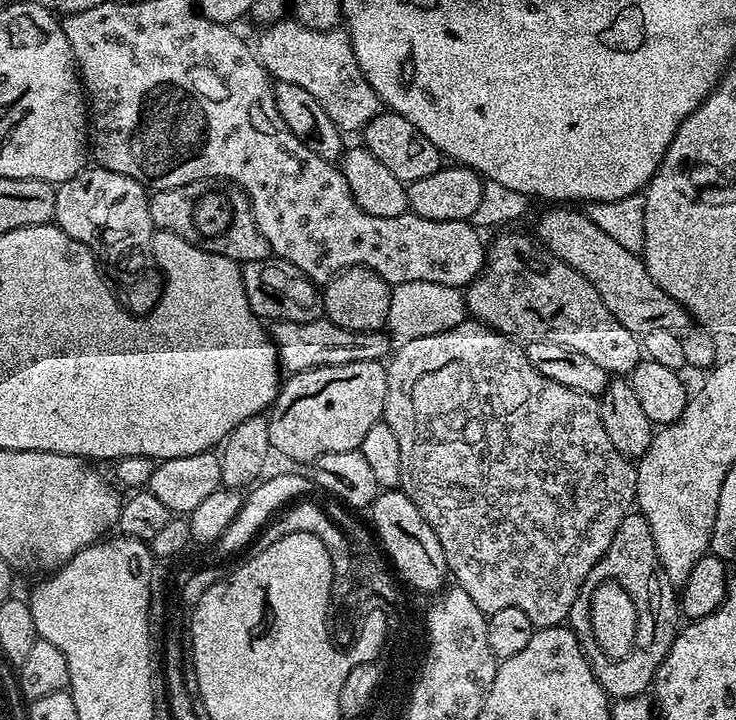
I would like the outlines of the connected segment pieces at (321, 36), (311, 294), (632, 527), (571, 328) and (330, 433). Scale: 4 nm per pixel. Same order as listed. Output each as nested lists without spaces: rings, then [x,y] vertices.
[[[285,18],[267,25],[263,31],[258,55],[269,76],[285,84],[302,86],[302,90],[314,94],[314,98],[318,98],[318,106],[330,114],[341,133],[359,133],[382,111],[380,98],[364,77],[352,38],[343,27],[323,32],[301,24],[295,18]]]
[[[269,255],[266,260],[249,260],[243,265],[240,277],[252,313],[265,321],[289,320],[294,323],[310,323],[324,316],[321,289],[309,276],[302,274],[302,270],[294,266],[294,262],[286,262],[274,255]]]
[[[630,514],[622,526],[618,526],[604,557],[596,563],[594,570],[590,570],[590,574],[586,574],[567,618],[572,633],[588,658],[592,673],[609,697],[621,700],[627,696],[642,696],[653,687],[656,671],[666,658],[678,631],[676,616],[678,592],[670,578],[666,578],[666,570],[654,546],[654,534],[650,534],[650,526],[644,516]]]
[[[508,232],[505,236],[498,237],[493,244],[491,241],[484,269],[467,285],[467,311],[480,323],[495,328],[503,336],[511,336],[520,342],[558,342],[558,346],[570,346],[570,350],[578,350],[578,354],[592,359],[610,374],[631,374],[642,359],[642,344],[637,333],[626,330],[626,326],[622,326],[622,322],[618,322],[618,318],[614,318],[614,314],[606,310],[606,302],[602,302],[598,290],[594,290],[590,281],[578,274],[578,270],[547,250],[535,252],[532,249],[533,237],[529,236],[523,236],[520,232]]]
[[[379,360],[291,373],[281,383],[276,402],[267,413],[273,449],[305,465],[322,454],[357,451],[370,426],[381,423],[387,389],[388,369]]]

